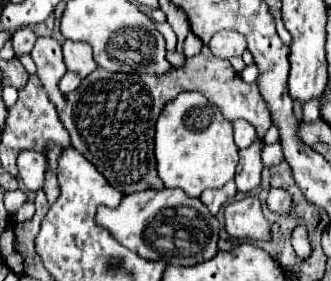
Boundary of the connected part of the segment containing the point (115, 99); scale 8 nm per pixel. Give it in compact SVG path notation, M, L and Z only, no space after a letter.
M38 38L32 52L30 52L36 68L38 68L38 76L52 100L52 104L56 106L60 120L64 124L64 128L70 134L70 142L72 146L88 160L96 166L98 172L104 174L104 178L122 194L134 194L134 192L142 192L142 190L150 190L150 188L164 188L164 182L158 178L158 170L156 170L156 158L154 158L154 124L158 114L162 112L162 108L174 100L180 92L188 92L188 90L196 90L202 92L204 96L208 96L208 100L212 100L220 112L224 114L226 120L236 120L236 118L244 118L248 120L260 136L266 134L266 130L270 128L270 112L264 104L264 98L260 96L256 84L246 84L230 66L228 60L224 58L216 58L212 56L210 48L204 44L200 54L186 58L186 64L182 68L170 68L170 72L162 74L162 76L152 76L152 74L112 74L106 72L104 68L96 68L90 76L86 76L82 80L82 84L70 92L64 94L58 88L58 82L61 79L61 73L65 73L65 63L61 45L54 38Z

